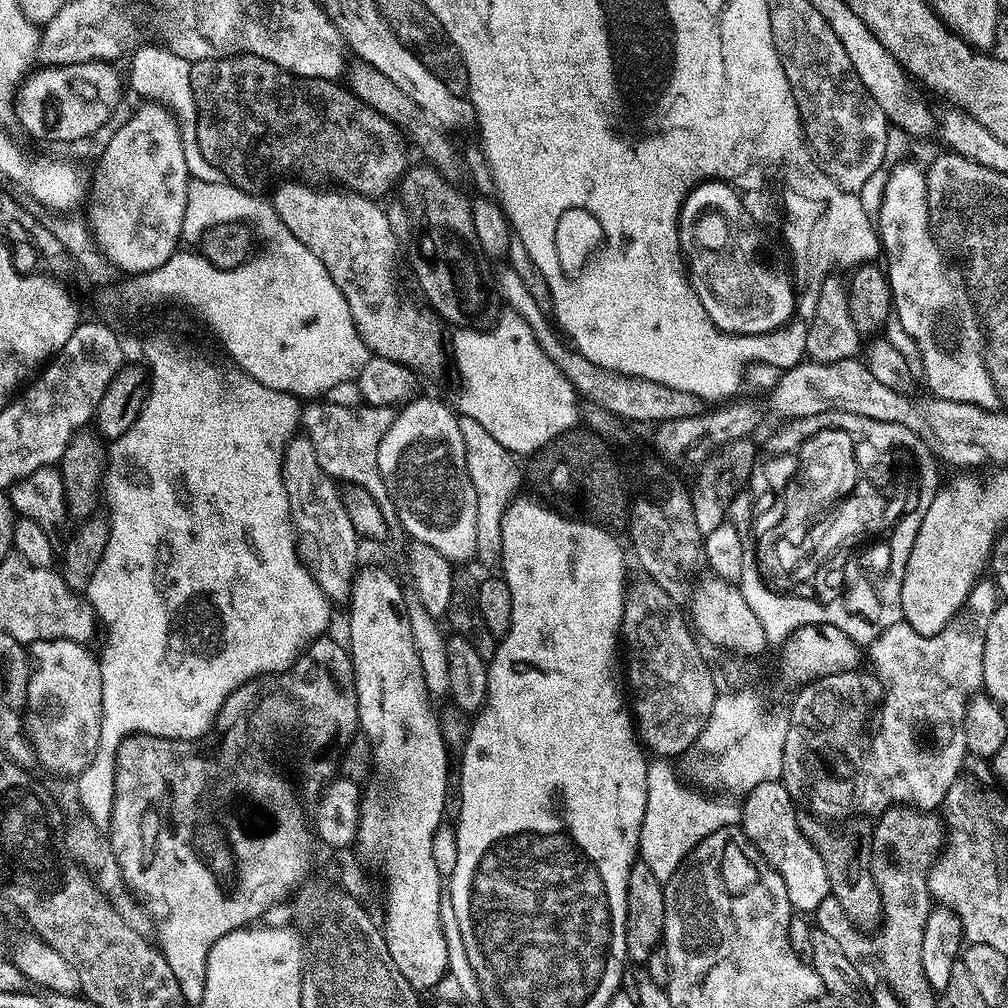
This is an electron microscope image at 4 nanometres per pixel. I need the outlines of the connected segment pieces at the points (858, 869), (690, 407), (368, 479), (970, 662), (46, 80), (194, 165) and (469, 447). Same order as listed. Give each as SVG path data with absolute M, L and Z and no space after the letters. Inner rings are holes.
M815 814L798 815L798 830L822 858L828 875L828 890L831 899L839 900L840 908L857 926L875 925L881 919L880 895L872 877L872 830L871 819L857 814L839 822L829 822Z
M501 266L497 270L496 288L500 291L501 298L512 307L509 309L526 322L526 326L532 331L538 346L546 354L546 358L550 358L550 362L554 362L554 366L558 366L558 370L562 370L562 374L566 374L577 397L584 399L585 396L591 407L610 410L610 414L620 417L624 422L633 420L636 424L652 424L651 426L658 426L666 420L690 418L701 412L702 402L696 396L662 386L656 382L642 380L637 376L622 376L607 368L594 366L583 354L565 343L561 333L550 323L545 309L540 308L538 302L534 302L534 298L530 298L530 290L526 290L522 278L518 278L518 274L514 274L512 268Z
M327 402L309 404L312 405L309 408L307 405L302 412L302 428L318 454L318 462L322 462L322 470L326 470L326 474L330 474L337 482L343 482L345 485L357 484L370 490L370 494L374 494L374 502L378 502L378 510L382 510L382 515L386 518L388 540L394 542L405 539L406 533L398 518L398 510L394 510L394 502L378 470L378 446L386 430L390 430L393 409L388 406L364 406L357 411L355 407L332 405Z
M981 578L977 580L976 585L970 590L968 595L968 602L956 613L956 617L948 623L938 634L933 636L923 636L918 634L918 630L914 630L906 623L899 623L890 626L886 629L875 641L867 645L866 660L869 660L871 671L874 673L877 681L884 684L884 696L882 692L882 703L878 708L878 723L880 726L880 733L882 734L882 750L880 752L881 764L874 770L876 776L876 788L869 787L865 791L864 814L879 814L886 809L893 806L911 806L921 810L936 810L941 807L946 798L946 790L950 790L950 786L956 780L956 777L961 775L964 764L964 758L969 755L966 744L966 730L964 729L964 719L966 718L968 703L974 696L977 695L984 687L984 679L982 678L982 654L986 650L986 626L990 626L990 614L994 614L996 605L998 603L998 593L996 591L996 581L991 578ZM923 720L929 720L930 723L936 727L936 745L933 748L920 748L920 736L916 733L916 724L920 724Z
M95 60L94 62L78 62L77 64L61 64L59 66L44 66L39 70L40 73L35 76L35 74L29 74L21 80L19 87L16 90L14 97L14 113L16 112L16 120L33 136L36 140L57 140L60 144L68 144L71 140L84 140L87 136L92 136L108 119L112 116L112 111L116 108L116 103L120 100L120 78L122 82L122 76L115 72L113 65L111 63L105 62L103 60Z
M140 45L132 53L129 62L130 70L126 72L126 78L130 80L131 88L142 98L154 101L171 109L172 115L179 126L179 138L182 139L182 152L185 155L186 168L192 180L202 182L214 182L215 184L225 184L225 175L207 162L202 157L202 152L198 145L197 134L197 107L194 105L194 94L190 87L191 63L186 59L174 54L169 47Z
M460 416L459 421L466 446L467 470L478 501L476 556L478 560L495 563L501 554L501 519L515 497L520 480L522 482L522 472L518 470L515 455L495 441L474 418Z

